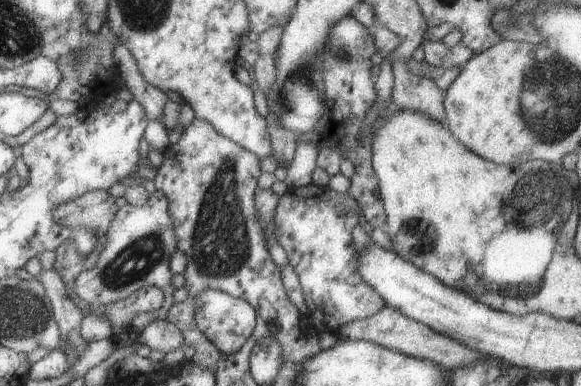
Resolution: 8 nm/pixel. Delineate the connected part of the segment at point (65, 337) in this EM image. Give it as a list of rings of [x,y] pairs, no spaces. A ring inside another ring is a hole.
[[[53,269],[43,270],[38,279],[44,286],[45,294],[52,306],[60,336],[59,349],[65,353],[69,350],[77,350],[80,357],[89,344],[80,335],[81,312],[69,298],[63,281]]]

